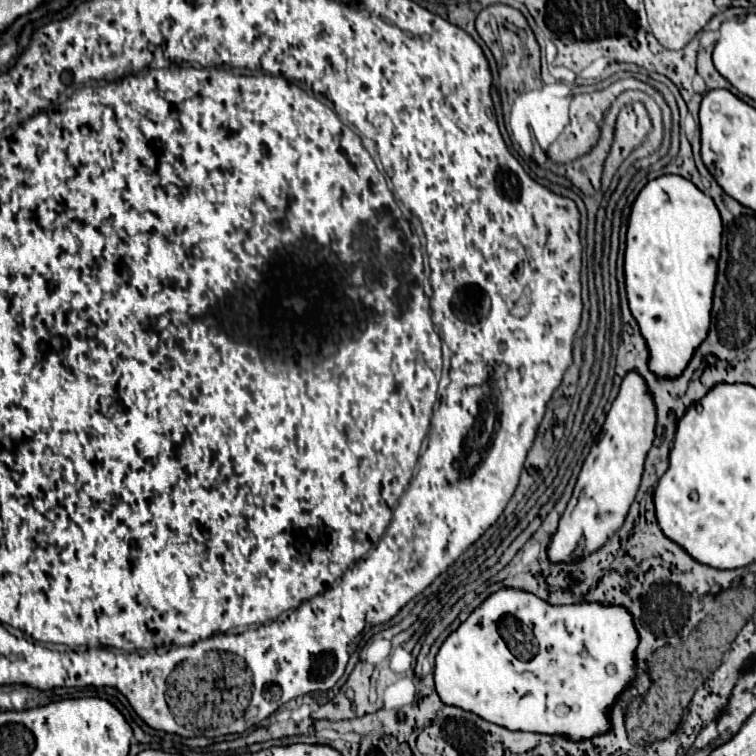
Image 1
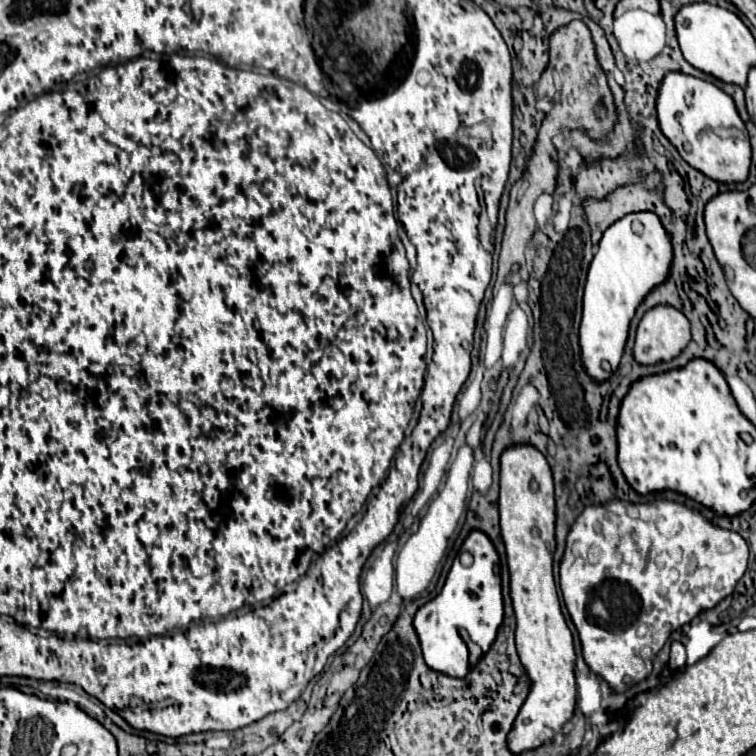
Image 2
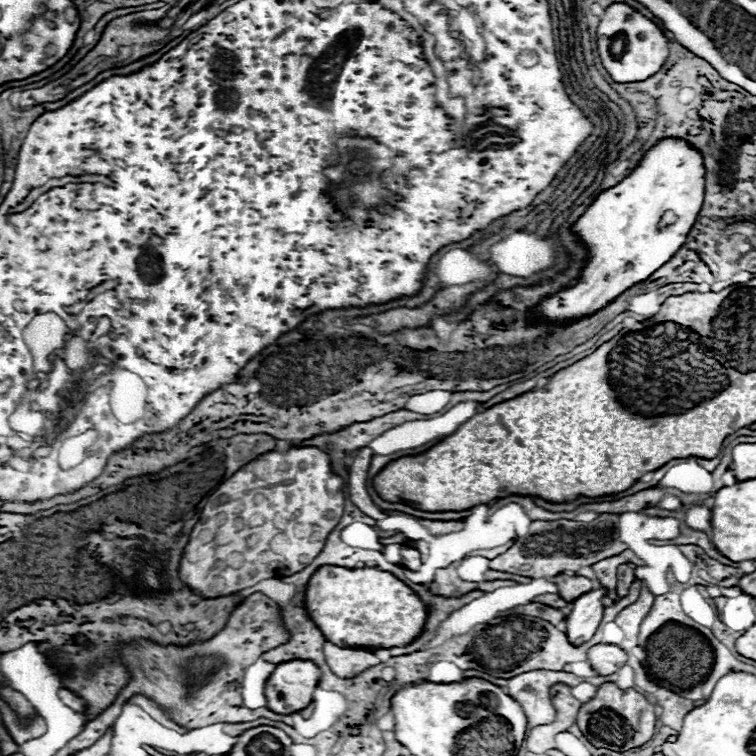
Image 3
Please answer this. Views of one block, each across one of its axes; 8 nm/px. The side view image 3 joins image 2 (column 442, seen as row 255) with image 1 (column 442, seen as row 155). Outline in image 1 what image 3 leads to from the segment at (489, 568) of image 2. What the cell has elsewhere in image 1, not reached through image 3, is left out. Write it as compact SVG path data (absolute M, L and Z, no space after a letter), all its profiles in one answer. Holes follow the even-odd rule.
M500 590L474 610L468 620L442 644L434 668L436 690L442 702L474 712L480 718L508 730L562 736L572 742L590 740L612 730L610 712L618 696L632 686L636 676L638 642L640 636L634 626L634 616L624 606L608 606L600 602L552 606L522 590ZM508 616L522 620L522 624L528 626L538 640L538 654L528 662L510 654L506 642L502 642L502 636L498 634L500 620Z

